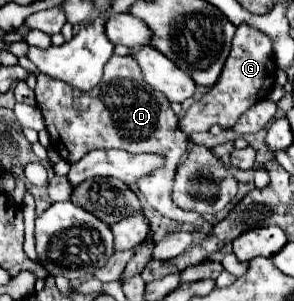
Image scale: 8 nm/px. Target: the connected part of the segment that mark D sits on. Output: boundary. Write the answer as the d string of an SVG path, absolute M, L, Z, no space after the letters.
M113 55L105 65L105 75L97 87L87 93L79 93L73 87L65 85L59 79L37 73L35 87L37 107L43 113L45 127L51 135L51 145L61 153L67 163L79 161L85 153L93 149L125 149L131 153L159 153L165 157L165 167L153 171L137 183L137 189L143 193L147 203L157 209L161 215L191 223L197 231L209 235L213 223L195 211L179 209L171 199L171 183L175 177L177 163L187 147L187 135L179 131L179 119L173 113L165 95L155 91L143 81L141 69L133 57Z

